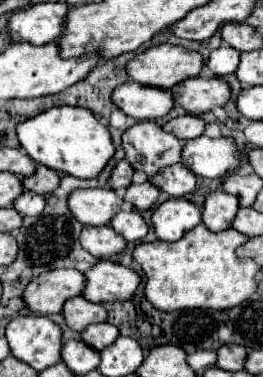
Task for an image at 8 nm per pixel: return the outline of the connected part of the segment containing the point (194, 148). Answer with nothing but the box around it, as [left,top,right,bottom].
[182,136,238,178]

